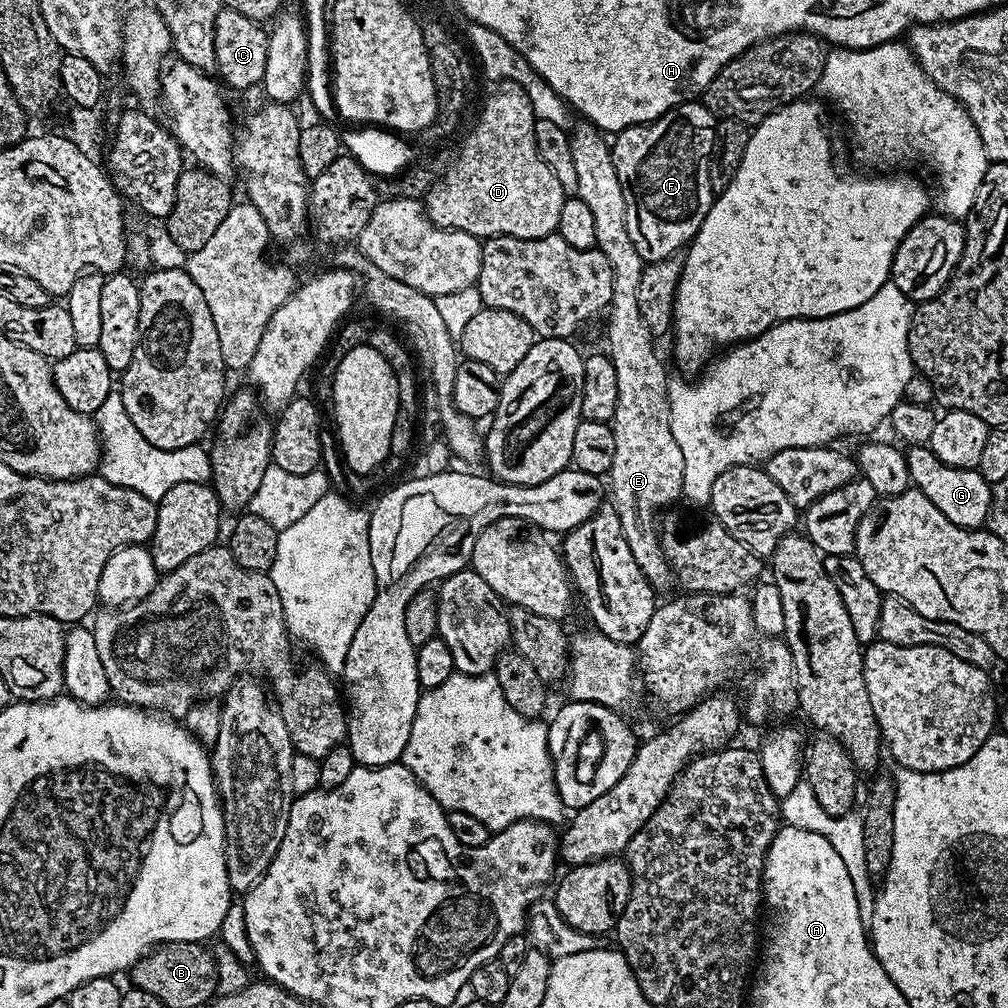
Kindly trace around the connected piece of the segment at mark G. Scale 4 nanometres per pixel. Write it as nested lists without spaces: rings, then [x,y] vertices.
[[[928,446],[909,447],[906,455],[911,483],[922,494],[926,494],[926,498],[930,498],[930,502],[934,502],[934,506],[938,506],[938,510],[942,510],[942,514],[954,522],[954,526],[980,530],[989,523],[992,485],[982,478],[977,469],[946,466],[946,462],[937,458]]]

